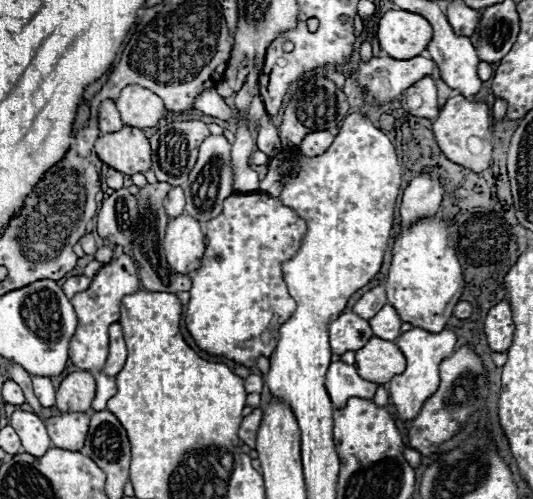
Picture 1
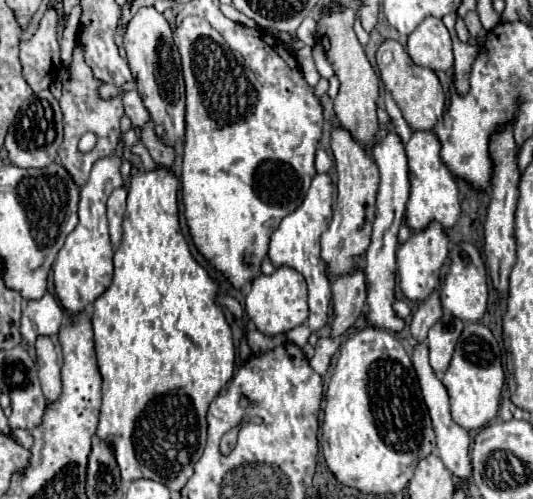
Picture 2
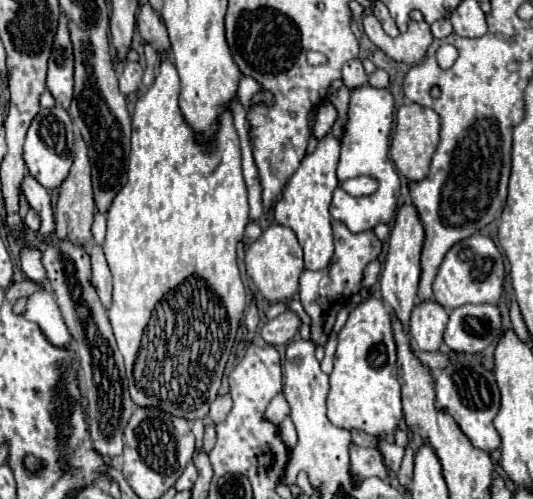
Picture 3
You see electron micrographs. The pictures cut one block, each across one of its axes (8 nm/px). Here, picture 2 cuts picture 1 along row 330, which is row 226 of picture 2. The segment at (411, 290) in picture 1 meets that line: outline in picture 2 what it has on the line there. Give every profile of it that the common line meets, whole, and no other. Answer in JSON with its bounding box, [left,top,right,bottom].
[396,224,448,300]

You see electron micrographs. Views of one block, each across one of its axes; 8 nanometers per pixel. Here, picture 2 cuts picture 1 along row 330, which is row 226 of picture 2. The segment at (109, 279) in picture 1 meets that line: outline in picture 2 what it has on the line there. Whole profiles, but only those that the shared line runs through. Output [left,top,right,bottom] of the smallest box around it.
[54,154,122,314]

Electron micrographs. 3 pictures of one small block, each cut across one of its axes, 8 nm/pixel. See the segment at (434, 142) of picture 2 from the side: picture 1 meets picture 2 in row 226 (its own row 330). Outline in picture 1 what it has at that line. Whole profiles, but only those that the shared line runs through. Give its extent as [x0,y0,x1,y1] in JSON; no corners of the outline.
[390,328,456,422]

